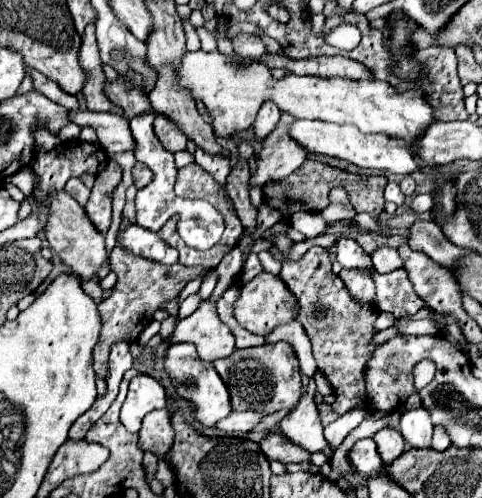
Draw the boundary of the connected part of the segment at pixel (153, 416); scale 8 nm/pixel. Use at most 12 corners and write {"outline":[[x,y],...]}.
{"outline":[[152,410],[138,432],[140,448],[166,456],[174,440],[170,412]]}

